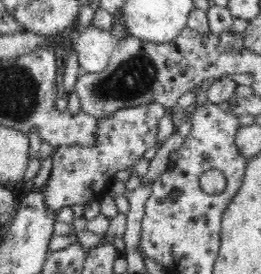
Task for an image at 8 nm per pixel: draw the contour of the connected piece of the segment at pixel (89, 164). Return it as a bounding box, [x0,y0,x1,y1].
[44,101,167,213]

